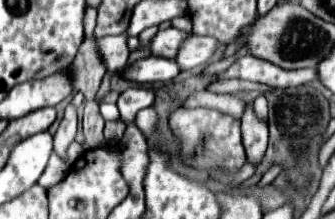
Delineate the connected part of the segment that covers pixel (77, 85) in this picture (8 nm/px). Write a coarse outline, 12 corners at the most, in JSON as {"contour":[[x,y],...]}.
{"contour":[[83,41],[69,71],[73,89],[95,99],[105,67],[95,41]]}

